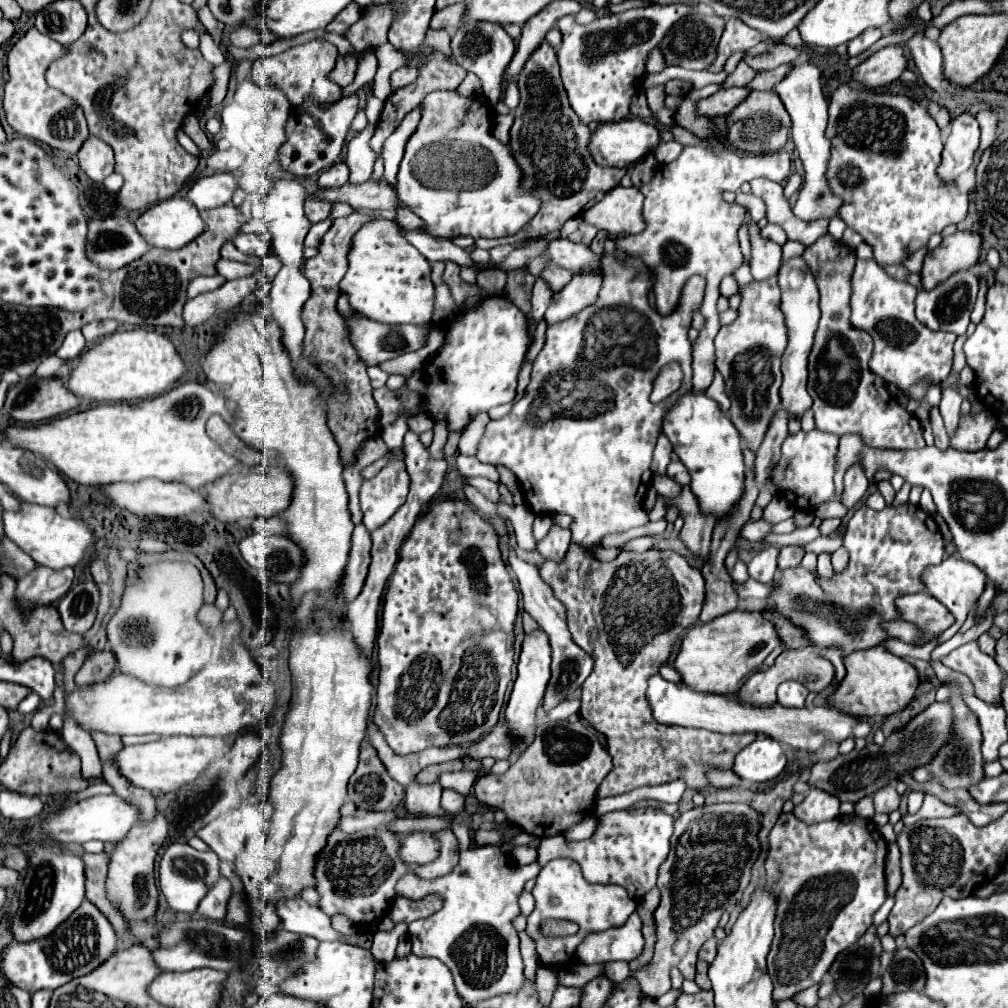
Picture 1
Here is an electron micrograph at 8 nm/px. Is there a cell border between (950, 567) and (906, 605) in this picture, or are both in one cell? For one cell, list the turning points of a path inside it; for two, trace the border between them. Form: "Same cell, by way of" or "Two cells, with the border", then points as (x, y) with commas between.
Two cells, with the border (925, 592), (930, 593), (932, 597), (936, 597), (954, 617)

